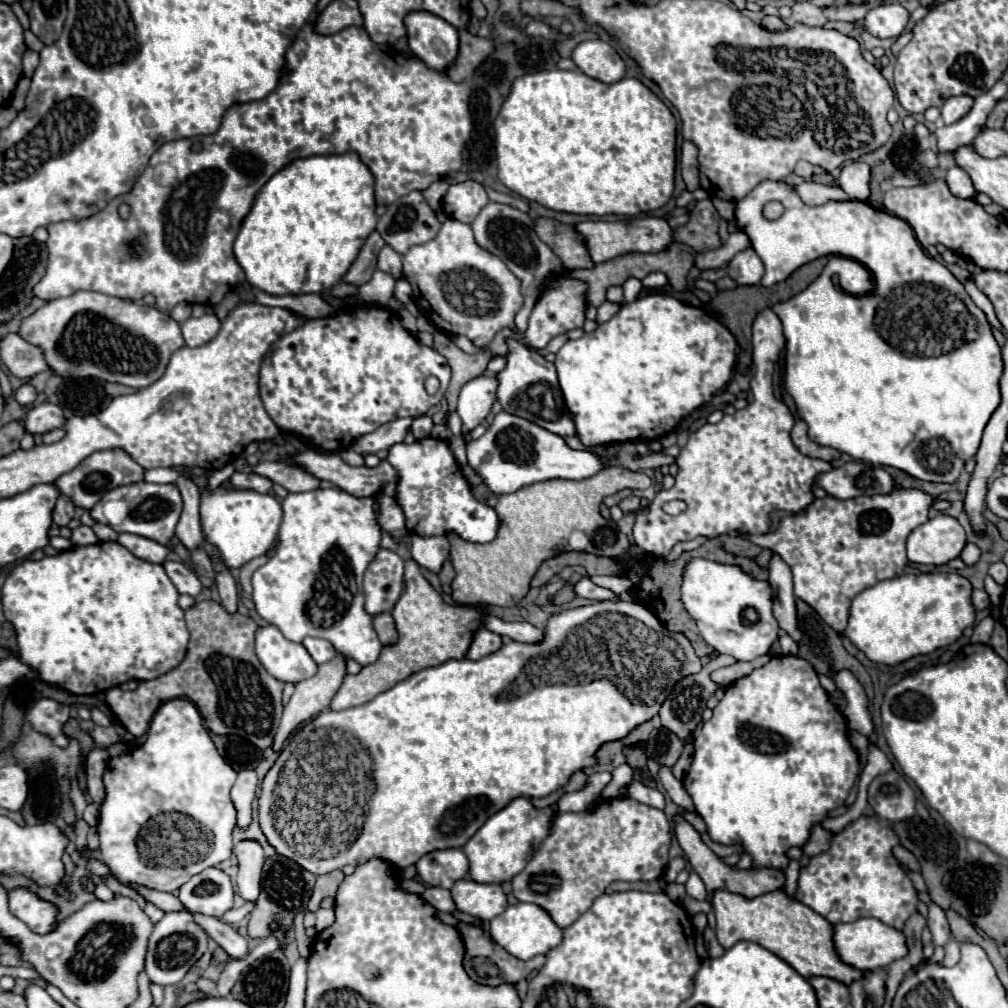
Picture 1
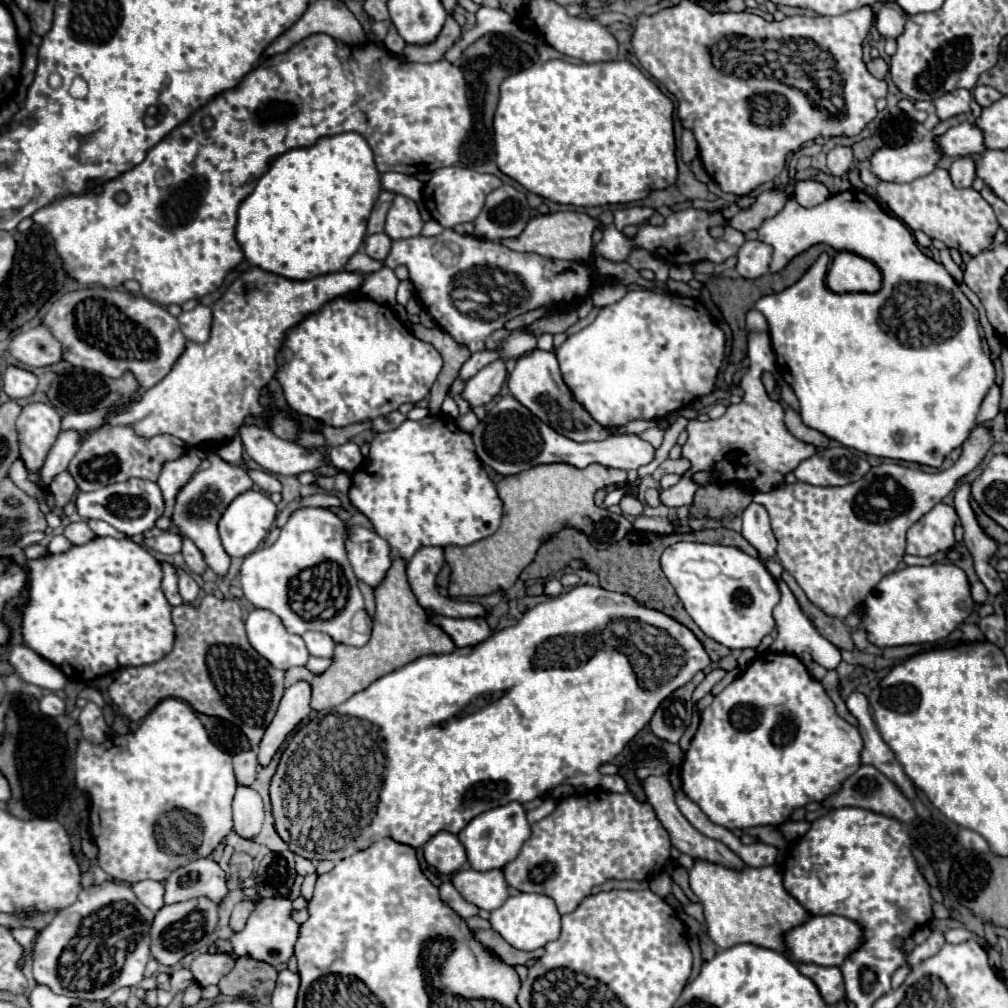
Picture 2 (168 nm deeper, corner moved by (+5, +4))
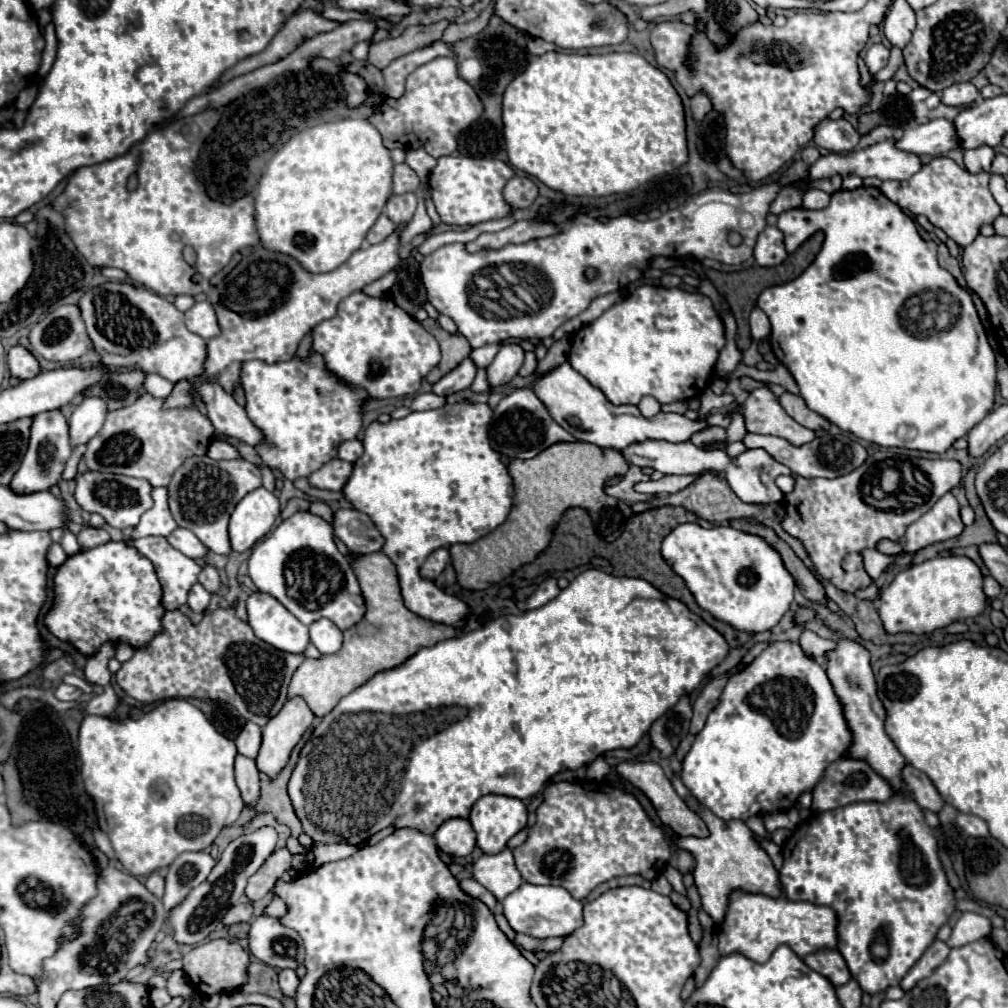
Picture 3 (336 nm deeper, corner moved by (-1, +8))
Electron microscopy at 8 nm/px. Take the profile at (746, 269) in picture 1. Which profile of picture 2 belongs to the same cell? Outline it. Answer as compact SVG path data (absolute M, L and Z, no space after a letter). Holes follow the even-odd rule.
M747 241L739 253L737 253L737 273L745 279L755 279L765 273L769 273L769 263L771 263L771 253L773 249L763 243L763 241Z

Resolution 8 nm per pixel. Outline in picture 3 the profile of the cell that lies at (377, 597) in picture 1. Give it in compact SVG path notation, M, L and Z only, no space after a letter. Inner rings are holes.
M339 509L333 517L333 527L335 535L357 557L377 553L385 545L385 539L375 527L375 523L357 509Z

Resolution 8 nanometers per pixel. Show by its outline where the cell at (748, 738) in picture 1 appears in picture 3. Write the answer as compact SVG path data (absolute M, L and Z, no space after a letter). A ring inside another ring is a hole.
M775 641L759 657L755 657L755 661L751 665L747 665L743 671L739 671L737 675L733 675L727 681L727 685L723 689L723 695L719 699L719 705L709 713L705 727L697 733L695 743L691 745L691 751L683 759L681 779L687 785L687 789L697 797L697 801L701 805L705 805L707 809L711 809L713 815L717 815L719 819L723 819L723 821L733 821L733 819L745 821L753 813L763 815L765 811L785 811L785 809L791 809L795 805L795 801L799 799L801 793L815 789L815 785L823 779L825 769L829 767L829 763L845 757L845 753L851 747L851 743L853 743L853 733L851 733L851 729L847 725L847 719L845 719L845 713L843 713L843 705L841 705L839 697L833 691L833 685L831 685L831 681L827 677L827 671L821 665L817 665L813 659L809 659L801 651L799 643L789 643L789 641L781 643L781 641Z

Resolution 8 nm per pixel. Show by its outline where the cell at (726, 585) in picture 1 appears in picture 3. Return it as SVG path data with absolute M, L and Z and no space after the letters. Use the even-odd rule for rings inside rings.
M683 523L675 531L671 531L667 539L663 539L661 553L667 565L687 583L697 605L709 611L717 621L723 621L737 631L745 631L745 633L771 631L781 621L781 617L789 611L789 605L793 601L795 581L791 579L791 573L783 567L779 553L757 535L741 533L733 527L703 529L695 523Z

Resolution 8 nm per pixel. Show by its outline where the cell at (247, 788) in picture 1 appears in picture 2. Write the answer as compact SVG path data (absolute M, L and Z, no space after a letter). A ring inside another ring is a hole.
M249 749L249 751L241 751L233 755L233 769L235 769L237 783L251 785L255 779L255 769L257 769L257 751Z

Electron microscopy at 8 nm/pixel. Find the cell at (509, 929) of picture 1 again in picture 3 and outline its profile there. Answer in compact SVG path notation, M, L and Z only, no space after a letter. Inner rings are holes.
M523 883L517 891L507 895L503 901L503 915L515 933L525 933L535 939L563 937L583 925L583 905L573 899L563 887L553 885L531 885Z

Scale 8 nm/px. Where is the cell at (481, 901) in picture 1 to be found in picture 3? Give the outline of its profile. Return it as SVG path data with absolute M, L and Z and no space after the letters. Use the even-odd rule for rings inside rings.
M509 849L499 855L481 855L473 863L473 879L489 889L497 901L503 901L523 883Z

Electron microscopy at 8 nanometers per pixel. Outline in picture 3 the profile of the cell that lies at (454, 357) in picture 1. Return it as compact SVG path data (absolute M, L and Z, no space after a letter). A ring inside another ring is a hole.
M425 319L423 327L437 339L439 347L441 347L441 363L439 367L435 367L435 371L431 371L427 375L427 381L431 385L435 385L443 375L447 375L449 371L453 371L473 349L467 343L467 339L463 339L463 335L459 333L447 333L441 329L441 325L435 319Z

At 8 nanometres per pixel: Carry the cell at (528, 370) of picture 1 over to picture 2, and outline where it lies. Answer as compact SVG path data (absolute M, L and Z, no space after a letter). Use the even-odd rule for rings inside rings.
M535 351L533 355L525 355L517 361L513 373L507 379L509 393L523 403L533 415L537 415L543 423L547 423L557 433L573 439L573 441L601 441L615 435L617 427L601 427L575 399L565 381L561 379L559 363L553 351Z

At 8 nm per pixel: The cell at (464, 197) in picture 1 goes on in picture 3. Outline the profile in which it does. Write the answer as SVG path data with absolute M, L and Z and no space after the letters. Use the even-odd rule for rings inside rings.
M461 155L439 157L429 175L431 199L445 225L477 225L489 219L501 219L511 213L501 191L513 175L513 169L497 159L471 159Z

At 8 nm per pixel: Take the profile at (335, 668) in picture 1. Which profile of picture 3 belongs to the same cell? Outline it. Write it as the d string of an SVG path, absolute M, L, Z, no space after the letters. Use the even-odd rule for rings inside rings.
M291 697L283 709L263 727L263 743L255 759L257 769L275 777L287 763L291 749L313 723L315 715L303 697Z

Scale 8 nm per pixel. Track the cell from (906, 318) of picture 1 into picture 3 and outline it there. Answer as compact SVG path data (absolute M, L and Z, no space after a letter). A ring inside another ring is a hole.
M859 187L853 191L841 189L831 195L831 203L825 209L817 209L817 211L803 209L803 207L789 209L779 215L777 227L785 235L787 251L795 251L805 239L809 239L817 231L825 233L823 249L815 257L815 261L797 279L793 279L785 285L769 287L757 299L757 305L767 313L769 321L771 321L771 347L773 347L777 359L795 377L801 397L805 399L805 403L811 411L819 413L827 421L835 423L839 429L853 433L855 437L863 439L867 443L875 443L879 447L903 447L903 449L917 449L917 451L929 451L929 453L945 453L959 437L965 437L969 433L969 429L973 425L977 425L991 411L997 388L997 353L988 343L987 333L971 295L967 291L963 291L957 285L957 281L953 279L953 275L937 263L937 245L933 241L923 241L923 237L919 235L919 231L915 227L915 221L909 215L905 215L895 203L891 203L877 187ZM851 257L863 259L867 265L865 267L861 265L857 271L849 273L851 277L847 277L847 273L843 269L851 261Z

